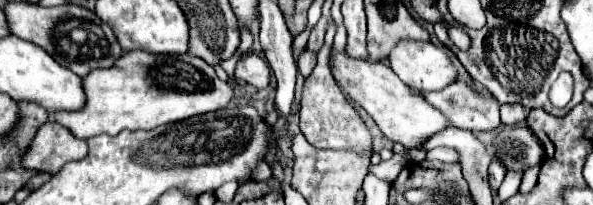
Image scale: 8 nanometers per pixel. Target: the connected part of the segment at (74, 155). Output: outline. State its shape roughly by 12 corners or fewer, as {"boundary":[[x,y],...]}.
{"boundary":[[39,126],[21,166],[55,174],[85,158],[85,140]]}

